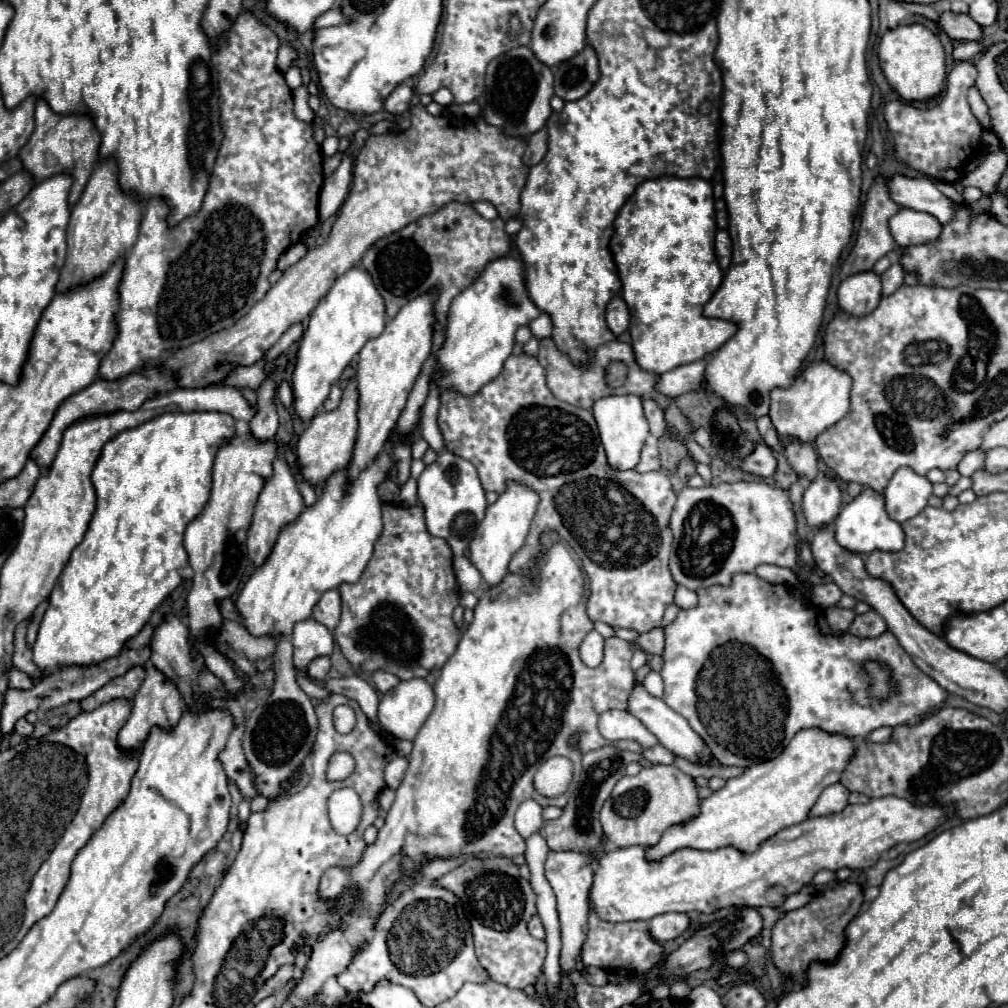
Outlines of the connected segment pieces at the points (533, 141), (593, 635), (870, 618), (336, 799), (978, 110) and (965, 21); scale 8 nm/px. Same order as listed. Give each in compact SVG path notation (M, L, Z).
M541 128L539 132L529 136L527 148L525 148L525 154L523 154L523 162L527 166L535 166L543 160L545 152L547 152L547 128Z
M591 630L583 638L583 642L579 646L579 652L581 652L581 660L587 666L591 666L591 668L599 666L601 660L603 660L603 636L597 630Z
M869 610L865 614L859 614L853 624L849 626L849 632L855 634L855 636L861 636L861 638L873 638L873 636L879 636L887 630L887 624L885 620L875 612L875 610Z
M341 788L335 790L327 802L329 802L329 820L333 830L343 836L355 832L363 814L363 806L357 792L353 788Z
M969 88L969 94L967 94L967 100L969 100L969 106L975 114L975 118L983 124L985 130L991 130L991 114L989 114L989 108L985 104L985 100L981 98L979 90L977 88Z
M943 12L939 24L947 32L947 36L951 40L957 40L957 42L981 40L983 38L983 28L979 28L979 24L975 24L975 20L971 20L969 14Z

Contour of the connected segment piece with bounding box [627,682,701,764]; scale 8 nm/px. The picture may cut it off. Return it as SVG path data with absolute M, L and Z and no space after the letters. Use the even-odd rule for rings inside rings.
M637 682L637 684L633 686L633 690L631 690L627 712L633 714L637 720L641 720L641 722L659 738L659 742L661 742L665 748L669 748L671 752L675 752L675 754L681 756L681 758L691 760L693 764L697 764L697 762L701 764L701 756L699 756L699 740L701 740L701 738L691 730L691 726L687 724L687 720L685 720L681 714L677 714L673 708L669 708L661 698L651 696L641 682Z

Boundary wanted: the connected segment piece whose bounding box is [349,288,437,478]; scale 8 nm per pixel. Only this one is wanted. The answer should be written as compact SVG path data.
M429 290L413 300L409 300L395 318L389 318L385 324L385 330L377 336L371 338L363 350L359 352L359 368L357 368L357 382L359 382L359 434L357 434L357 442L355 442L355 450L351 456L351 464L349 464L349 474L351 478L355 478L383 448L385 440L389 438L391 430L395 428L405 402L409 398L409 392L413 390L413 384L425 364L425 360L431 354L431 346L433 346L433 330L435 330L435 300L437 300L437 290Z

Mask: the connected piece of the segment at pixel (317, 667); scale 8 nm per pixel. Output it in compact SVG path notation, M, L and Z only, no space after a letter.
M321 656L321 658L315 658L309 666L307 666L307 676L311 676L313 680L323 680L327 676L331 668L331 662L327 656Z

